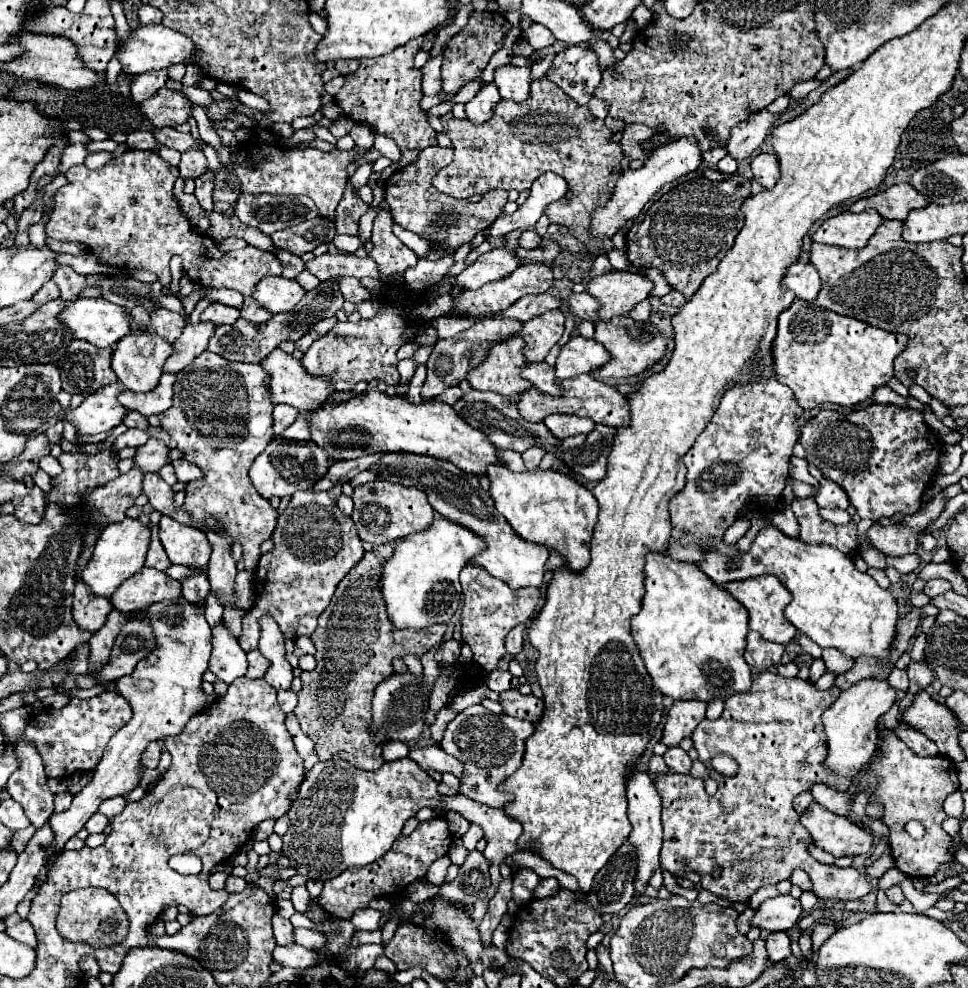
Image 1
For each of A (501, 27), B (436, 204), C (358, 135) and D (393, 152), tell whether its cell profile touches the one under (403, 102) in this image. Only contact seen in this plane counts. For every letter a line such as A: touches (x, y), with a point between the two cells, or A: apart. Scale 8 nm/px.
A: apart
B: touches (428, 147)
C: touches (366, 124)
D: touches (391, 138)

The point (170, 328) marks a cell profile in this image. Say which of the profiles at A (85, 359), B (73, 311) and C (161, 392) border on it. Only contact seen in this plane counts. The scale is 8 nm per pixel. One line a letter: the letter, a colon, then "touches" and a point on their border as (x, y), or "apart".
A: apart
B: touches (128, 320)
C: apart

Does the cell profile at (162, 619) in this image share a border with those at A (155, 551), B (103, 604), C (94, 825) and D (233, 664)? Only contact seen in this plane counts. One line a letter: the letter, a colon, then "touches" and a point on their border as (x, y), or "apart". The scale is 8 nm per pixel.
A: apart
B: apart
C: touches (89, 817)
D: touches (211, 649)

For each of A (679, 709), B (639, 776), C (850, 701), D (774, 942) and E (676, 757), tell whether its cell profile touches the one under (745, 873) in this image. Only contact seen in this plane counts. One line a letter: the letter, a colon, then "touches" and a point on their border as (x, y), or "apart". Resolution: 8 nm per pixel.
A: touches (696, 727)
B: touches (661, 820)
C: touches (825, 742)
D: apart
E: touches (679, 772)

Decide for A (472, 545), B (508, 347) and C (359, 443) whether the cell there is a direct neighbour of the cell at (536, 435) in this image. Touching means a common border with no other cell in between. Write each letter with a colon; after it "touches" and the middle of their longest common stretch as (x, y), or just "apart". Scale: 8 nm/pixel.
A: apart
B: touches (493, 391)
C: touches (474, 427)

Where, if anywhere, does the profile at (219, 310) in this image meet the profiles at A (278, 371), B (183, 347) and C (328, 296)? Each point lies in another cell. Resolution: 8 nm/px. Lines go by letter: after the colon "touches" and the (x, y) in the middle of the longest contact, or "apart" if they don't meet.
A: apart
B: touches (209, 321)
C: touches (227, 324)

